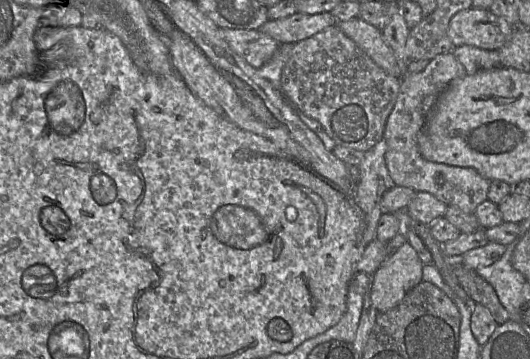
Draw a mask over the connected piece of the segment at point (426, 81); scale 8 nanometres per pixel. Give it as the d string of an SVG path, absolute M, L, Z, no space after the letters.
M452 52L439 54L419 73L404 74L395 106L390 113L383 138L386 141L385 162L394 185L432 194L448 206L457 206L474 213L477 206L488 200L491 181L474 168L452 166L426 160L418 148L417 137L438 96L455 79L466 74L463 65Z

